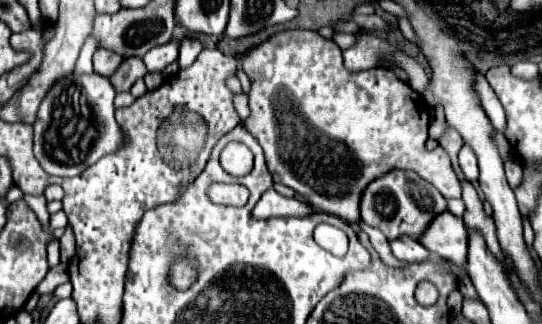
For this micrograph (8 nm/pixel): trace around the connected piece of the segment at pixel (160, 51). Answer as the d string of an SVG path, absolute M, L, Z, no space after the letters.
M171 39L169 43L149 49L149 53L143 57L147 71L163 71L169 63L173 63L179 57L179 45L181 43L177 39Z

